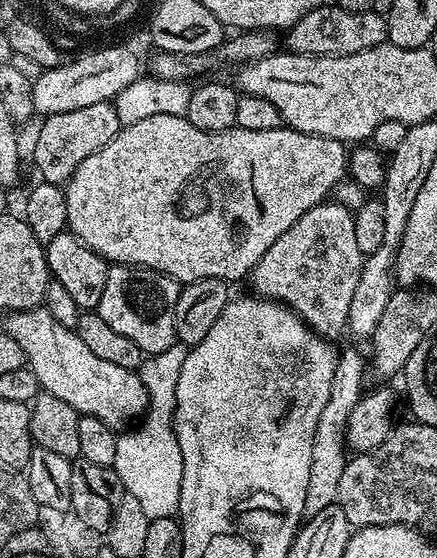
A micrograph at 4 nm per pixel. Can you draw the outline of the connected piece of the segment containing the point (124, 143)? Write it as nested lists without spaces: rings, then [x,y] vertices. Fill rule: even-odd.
[[[154,114],[151,118],[142,118],[139,122],[131,122],[124,125],[103,146],[103,150],[95,150],[91,158],[87,158],[79,165],[79,170],[64,185],[67,202],[67,224],[68,231],[73,232],[83,243],[91,246],[95,254],[114,264],[138,264],[140,268],[150,268],[161,272],[164,276],[170,276],[172,280],[184,286],[202,280],[203,278],[219,278],[226,282],[241,280],[250,275],[253,267],[271,250],[271,242],[279,238],[307,210],[311,210],[316,204],[326,203],[331,193],[346,179],[349,167],[349,152],[346,145],[340,140],[332,140],[326,136],[316,136],[300,132],[288,126],[282,126],[275,130],[243,130],[242,128],[228,128],[222,132],[208,132],[199,130],[199,126],[191,126],[191,122],[184,116],[175,114]]]

